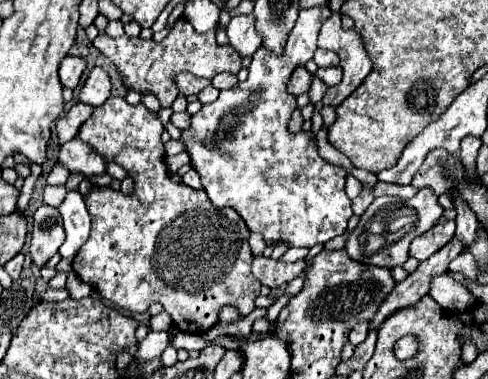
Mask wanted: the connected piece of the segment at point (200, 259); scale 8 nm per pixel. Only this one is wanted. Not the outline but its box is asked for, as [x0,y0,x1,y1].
[74,96,260,334]

